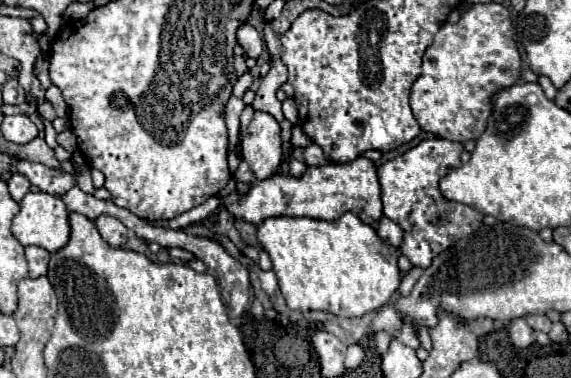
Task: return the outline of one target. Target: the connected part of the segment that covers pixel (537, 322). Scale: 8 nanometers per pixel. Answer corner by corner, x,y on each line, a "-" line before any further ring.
526,315
524,317
526,323
534,329
534,331
544,331
548,333
552,329
552,321
546,317
546,315

